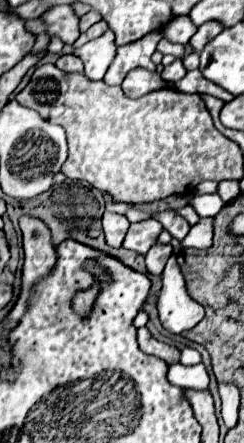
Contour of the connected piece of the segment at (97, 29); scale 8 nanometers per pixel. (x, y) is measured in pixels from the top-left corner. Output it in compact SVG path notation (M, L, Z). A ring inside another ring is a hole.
M101 20L101 22L97 22L97 24L93 24L87 32L83 32L83 34L75 40L75 44L73 44L73 46L75 46L75 48L79 48L79 46L83 46L83 44L85 44L85 42L89 42L89 40L99 38L107 28L109 28L109 26L107 26L107 22L103 22L103 20Z

